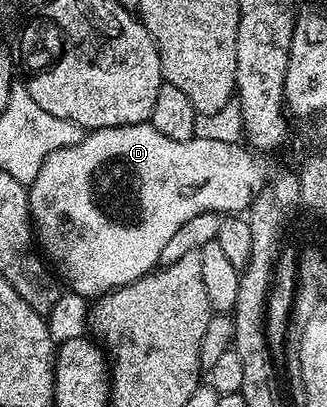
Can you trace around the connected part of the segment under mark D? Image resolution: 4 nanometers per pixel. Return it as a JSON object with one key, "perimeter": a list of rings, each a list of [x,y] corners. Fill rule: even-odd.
{"perimeter":[[[150,122],[124,125],[123,127],[105,127],[99,131],[83,134],[82,140],[76,145],[66,149],[56,149],[56,153],[52,153],[44,161],[44,165],[40,165],[40,173],[36,173],[36,177],[28,185],[30,221],[34,225],[36,239],[40,247],[42,243],[43,248],[41,247],[41,250],[44,252],[45,258],[56,268],[61,282],[68,285],[69,290],[76,294],[85,297],[92,297],[92,295],[94,295],[93,297],[101,297],[107,291],[115,291],[117,287],[127,287],[130,283],[136,282],[137,279],[143,279],[155,270],[162,258],[164,245],[168,245],[168,240],[180,230],[180,225],[184,225],[184,221],[192,221],[192,217],[205,211],[215,213],[245,212],[254,202],[254,197],[259,195],[262,188],[268,183],[266,163],[262,159],[265,158],[259,152],[238,141],[229,143],[228,141],[197,138],[188,141],[172,141],[168,137],[164,137],[164,133],[160,133]]]}

